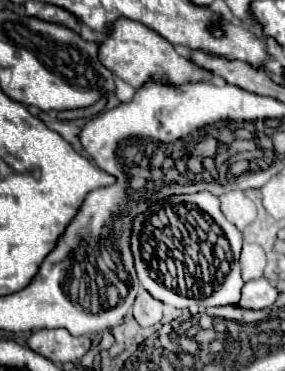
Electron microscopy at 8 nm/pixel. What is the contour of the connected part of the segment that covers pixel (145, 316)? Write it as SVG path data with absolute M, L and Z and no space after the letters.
M140 288L136 302L134 302L134 318L140 326L154 326L162 318L162 308L164 304L156 298L152 298L144 288Z

